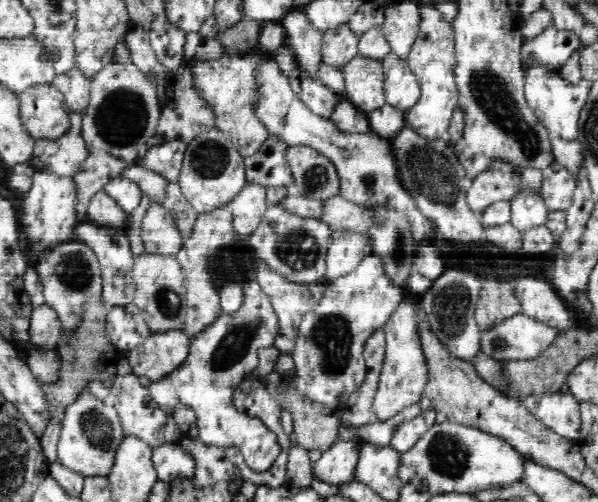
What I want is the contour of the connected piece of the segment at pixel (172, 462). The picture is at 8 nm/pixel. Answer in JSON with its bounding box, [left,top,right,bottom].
[151,443,192,484]

